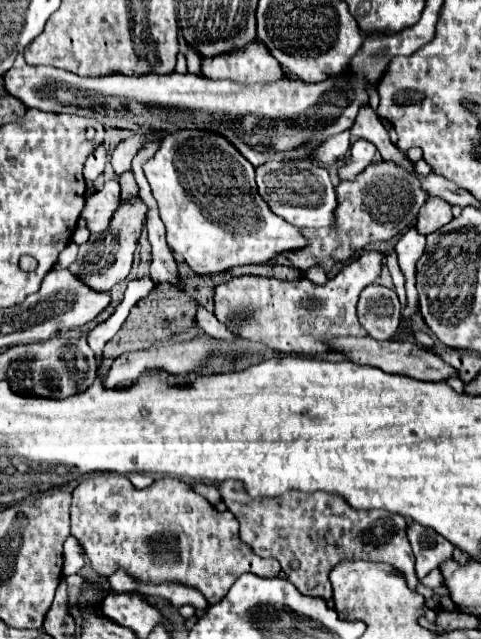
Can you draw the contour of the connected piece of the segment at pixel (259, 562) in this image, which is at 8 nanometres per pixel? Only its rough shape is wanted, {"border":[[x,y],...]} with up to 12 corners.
{"border":[[88,474],[72,536],[92,568],[220,602],[280,574],[178,478]]}

